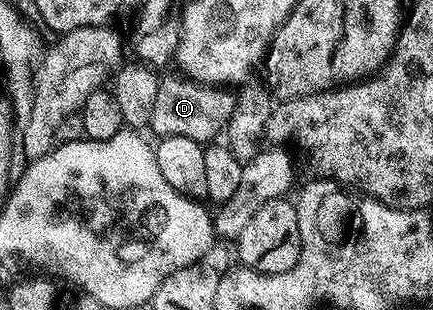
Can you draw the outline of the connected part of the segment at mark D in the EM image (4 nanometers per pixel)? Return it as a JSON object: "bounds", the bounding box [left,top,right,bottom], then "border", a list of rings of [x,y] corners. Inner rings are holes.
{"bounds":[149,76,235,144],"border":[[[185,76],[178,78],[163,77],[158,83],[156,100],[152,107],[149,133],[158,134],[159,139],[168,136],[188,136],[188,140],[206,144],[211,141],[210,134],[219,133],[218,128],[218,105],[222,102],[221,121],[226,123],[232,119],[235,103],[235,95],[229,89],[203,86],[201,83],[192,82]]]}

